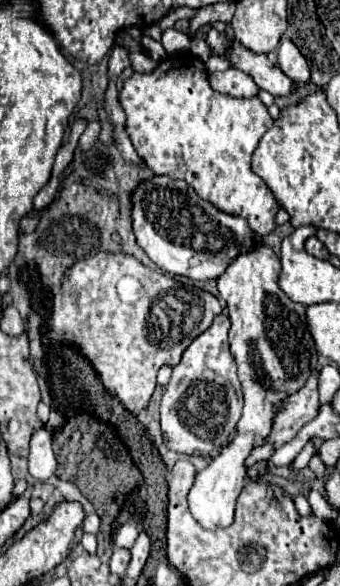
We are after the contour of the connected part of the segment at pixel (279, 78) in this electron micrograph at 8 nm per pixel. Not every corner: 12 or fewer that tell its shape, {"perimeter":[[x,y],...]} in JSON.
{"perimeter":[[214,27],[206,43],[230,67],[272,95],[294,83],[264,53],[228,41]]}

